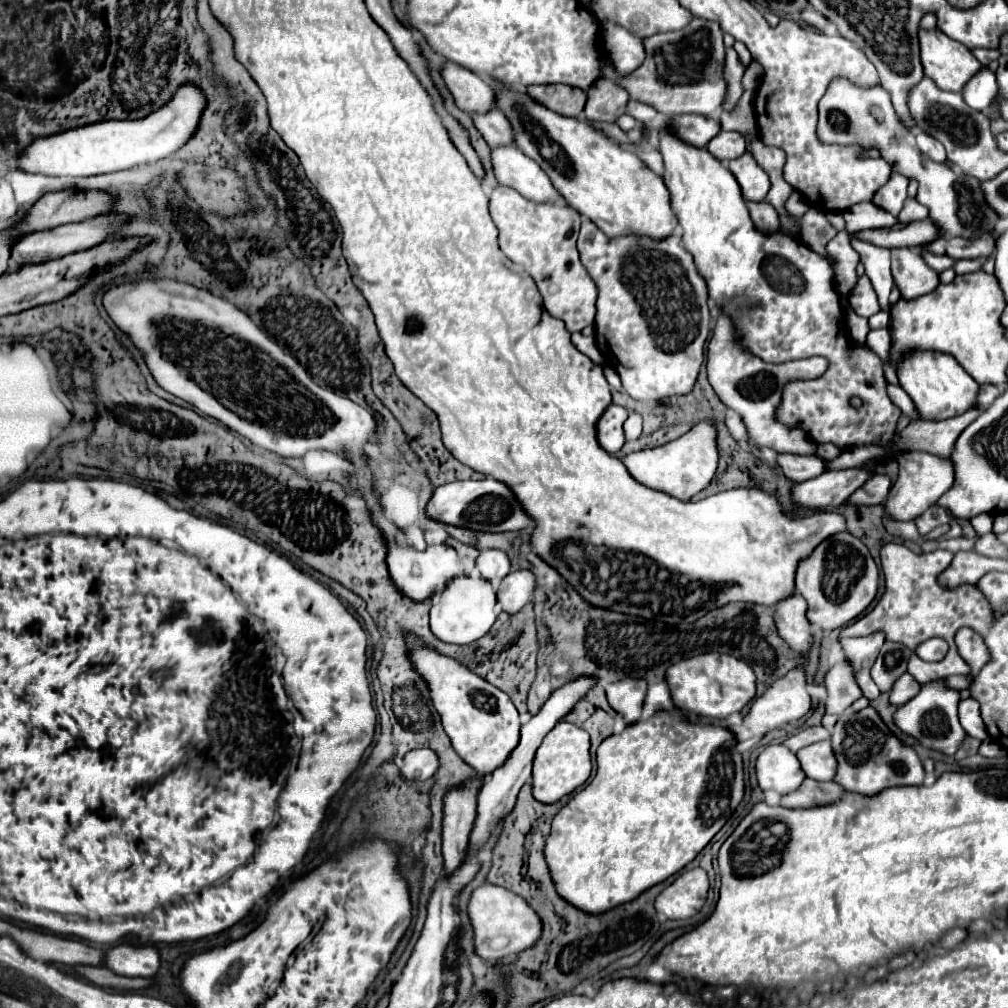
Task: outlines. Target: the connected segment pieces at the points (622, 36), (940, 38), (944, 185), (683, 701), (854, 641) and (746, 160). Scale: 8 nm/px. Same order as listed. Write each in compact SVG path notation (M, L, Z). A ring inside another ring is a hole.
M601 23L601 37L605 43L605 53L611 57L619 77L627 77L641 67L645 51L639 37L633 37L633 33L615 23Z
M921 27L919 29L919 47L921 47L921 65L925 71L925 77L933 79L935 85L943 91L957 91L959 93L963 89L963 85L983 67L965 45L953 41L941 29L929 31L929 29Z
M833 81L829 85L825 97L819 101L819 125L817 125L817 137L821 143L833 145L849 145L849 143L861 143L865 147L875 147L881 151L881 157L893 165L893 169L905 177L913 177L919 181L919 193L917 201L929 209L929 219L937 225L941 237L963 237L967 241L979 239L985 233L993 233L997 227L997 213L989 207L985 201L985 193L981 189L981 181L975 177L969 177L965 173L957 173L945 163L935 163L921 155L915 135L905 133L901 125L897 125L897 115L893 113L891 97L885 93L883 87L877 89L857 89L855 85L849 85L849 81ZM877 105L885 113L883 123L875 123L869 117L869 107Z
M701 653L685 657L667 669L667 685L671 697L679 709L689 709L705 719L725 719L731 713L739 713L755 697L755 673L729 653Z
M873 633L867 637L847 637L841 639L841 645L845 649L845 657L851 661L853 669L855 669L855 677L857 683L863 691L863 695L873 701L875 697L879 697L879 689L875 685L875 681L871 679L869 671L877 659L877 653L880 653L881 647L885 643L885 635Z
M749 153L737 157L731 161L729 171L735 175L737 183L741 185L743 197L747 201L763 201L771 183L767 173L763 173L763 169L757 165L757 161L753 161L753 157Z

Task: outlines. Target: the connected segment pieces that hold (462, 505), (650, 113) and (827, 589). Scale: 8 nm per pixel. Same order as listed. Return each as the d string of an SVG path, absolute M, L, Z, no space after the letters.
M497 479L453 481L447 485L441 485L433 491L433 497L427 505L427 513L429 517L443 523L451 523L451 525L459 525L475 531L491 531L491 533L521 531L531 523L531 517L525 513L523 505L517 501L513 491Z
M629 101L629 113L641 123L649 123L649 121L653 121L657 117L657 111L653 107L637 103L637 101Z
M843 531L823 541L809 559L797 569L795 589L807 599L809 621L823 631L833 631L859 617L875 599L879 587L879 569L865 543Z

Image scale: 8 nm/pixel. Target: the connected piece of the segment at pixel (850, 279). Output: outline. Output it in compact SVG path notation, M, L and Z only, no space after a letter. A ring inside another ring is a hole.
M843 229L839 231L825 247L827 257L831 259L831 267L835 273L837 289L841 295L849 295L851 289L857 285L857 263L859 263L859 253L851 247L851 237Z

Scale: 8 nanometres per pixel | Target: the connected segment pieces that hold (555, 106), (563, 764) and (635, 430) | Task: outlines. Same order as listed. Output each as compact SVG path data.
M531 85L527 87L527 93L547 109L575 119L583 113L587 101L587 93L583 89L569 85Z
M559 721L543 739L533 761L533 797L541 803L555 803L565 795L571 795L581 787L591 771L591 753L589 753L589 733L573 723Z
M637 411L631 413L631 417L625 421L625 439L627 441L635 441L639 439L643 433L643 423L641 423L641 415Z

